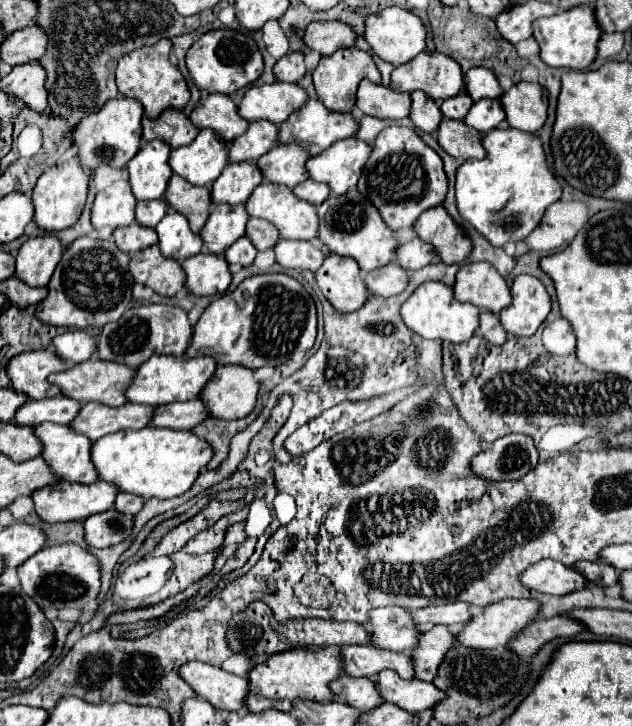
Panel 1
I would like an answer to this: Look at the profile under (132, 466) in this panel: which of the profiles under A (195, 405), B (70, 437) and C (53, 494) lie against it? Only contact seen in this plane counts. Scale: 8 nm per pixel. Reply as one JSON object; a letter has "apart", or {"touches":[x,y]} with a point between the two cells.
{"A":{"touches":[170,427]},"B":{"touches":[93,461]},"C":{"touches":[112,483]}}

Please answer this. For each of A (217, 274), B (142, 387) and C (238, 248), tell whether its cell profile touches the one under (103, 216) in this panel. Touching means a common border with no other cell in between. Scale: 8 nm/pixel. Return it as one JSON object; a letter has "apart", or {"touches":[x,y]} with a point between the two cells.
{"A":"apart","B":"apart","C":"apart"}

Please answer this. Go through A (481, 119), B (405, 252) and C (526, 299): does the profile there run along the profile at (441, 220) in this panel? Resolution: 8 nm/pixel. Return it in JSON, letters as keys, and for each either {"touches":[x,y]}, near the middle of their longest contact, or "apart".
{"A":"apart","B":{"touches":[432,245]},"C":"apart"}

